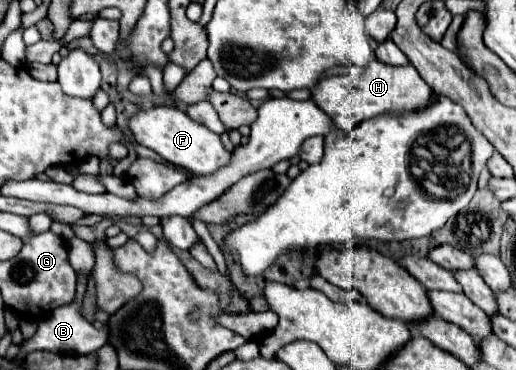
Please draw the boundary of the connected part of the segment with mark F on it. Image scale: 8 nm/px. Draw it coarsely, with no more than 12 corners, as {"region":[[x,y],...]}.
{"region":[[177,106],[129,118],[133,140],[193,176],[231,154]]}

